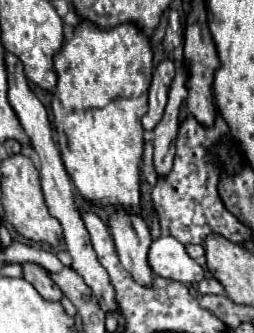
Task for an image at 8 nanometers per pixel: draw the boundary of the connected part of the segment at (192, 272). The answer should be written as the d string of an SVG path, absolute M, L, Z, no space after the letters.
M159 237L151 243L149 267L155 275L179 283L199 283L205 275L175 237Z

